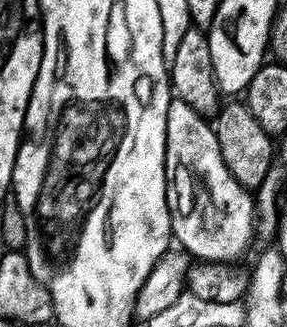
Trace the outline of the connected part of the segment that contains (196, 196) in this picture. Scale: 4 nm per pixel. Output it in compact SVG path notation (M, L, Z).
M172 100L169 104L169 112L167 113L167 151L165 152L165 172L167 173L167 203L169 204L169 212L171 213L171 232L176 243L180 242L182 249L186 251L192 259L201 262L224 262L226 264L235 264L240 261L239 257L246 252L251 246L251 238L257 234L257 219L255 216L255 200L252 191L246 190L241 184L237 184L237 180L233 180L233 176L229 172L229 168L225 168L225 160L221 160L221 148L217 144L217 136L215 135L215 127L204 115L199 114L193 108L189 108L189 104L178 100Z

